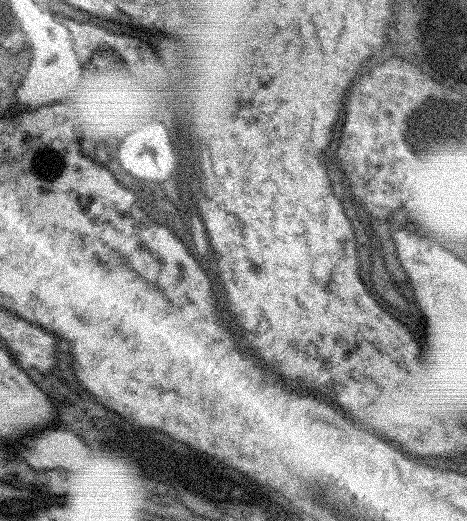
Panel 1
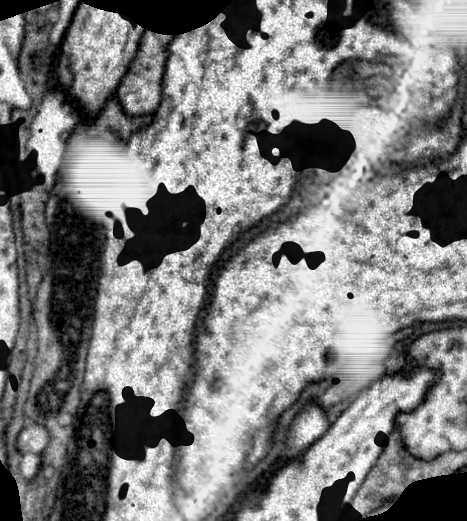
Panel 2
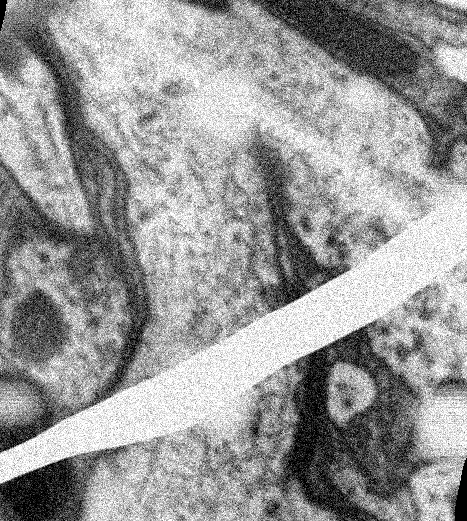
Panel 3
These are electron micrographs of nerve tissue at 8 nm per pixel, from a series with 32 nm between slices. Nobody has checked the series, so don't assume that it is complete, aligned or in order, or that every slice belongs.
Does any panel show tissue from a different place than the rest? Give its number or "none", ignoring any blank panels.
none

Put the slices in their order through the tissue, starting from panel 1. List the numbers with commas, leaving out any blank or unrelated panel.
1, 3, 2

